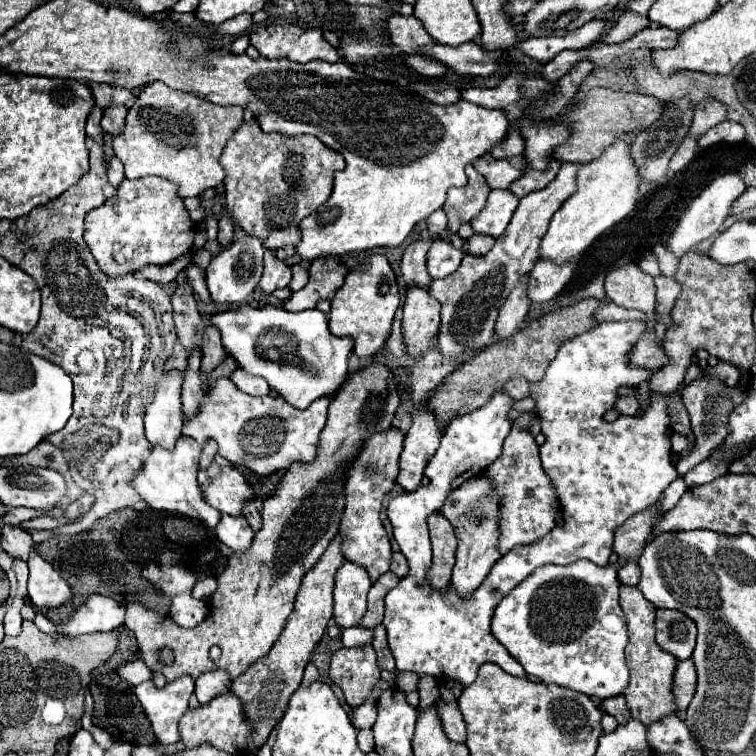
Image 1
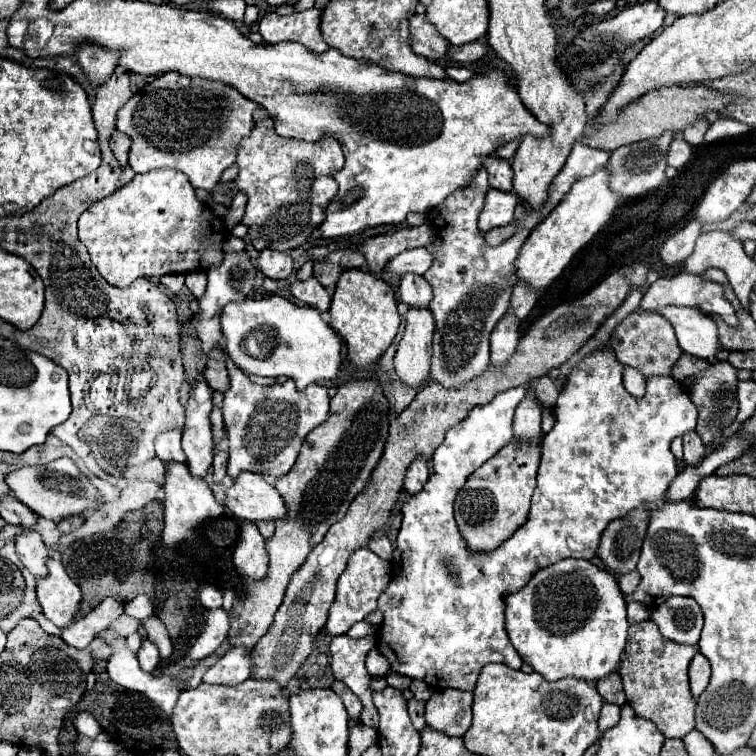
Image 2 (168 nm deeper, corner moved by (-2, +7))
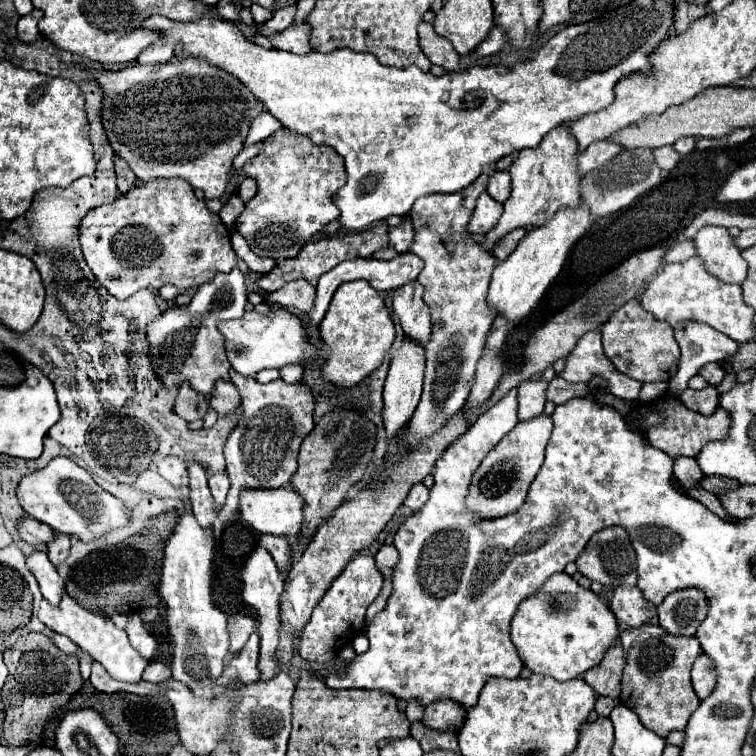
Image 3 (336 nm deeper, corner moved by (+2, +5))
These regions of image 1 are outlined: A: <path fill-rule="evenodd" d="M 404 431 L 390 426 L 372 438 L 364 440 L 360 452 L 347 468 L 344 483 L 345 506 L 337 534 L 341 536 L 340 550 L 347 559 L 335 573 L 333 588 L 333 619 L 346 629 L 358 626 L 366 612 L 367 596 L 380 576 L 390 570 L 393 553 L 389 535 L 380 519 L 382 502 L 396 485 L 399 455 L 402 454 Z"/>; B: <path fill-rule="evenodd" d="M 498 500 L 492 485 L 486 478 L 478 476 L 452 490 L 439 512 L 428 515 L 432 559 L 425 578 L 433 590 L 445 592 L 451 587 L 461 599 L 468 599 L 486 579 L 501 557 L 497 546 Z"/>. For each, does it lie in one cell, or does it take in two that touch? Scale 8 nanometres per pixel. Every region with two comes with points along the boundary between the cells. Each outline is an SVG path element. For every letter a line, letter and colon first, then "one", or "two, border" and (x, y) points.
A: two, border (347, 561), (359, 564), (367, 572), (372, 584)
B: two, border (439, 511), (451, 525), (456, 540), (454, 563), (449, 581), (450, 586)

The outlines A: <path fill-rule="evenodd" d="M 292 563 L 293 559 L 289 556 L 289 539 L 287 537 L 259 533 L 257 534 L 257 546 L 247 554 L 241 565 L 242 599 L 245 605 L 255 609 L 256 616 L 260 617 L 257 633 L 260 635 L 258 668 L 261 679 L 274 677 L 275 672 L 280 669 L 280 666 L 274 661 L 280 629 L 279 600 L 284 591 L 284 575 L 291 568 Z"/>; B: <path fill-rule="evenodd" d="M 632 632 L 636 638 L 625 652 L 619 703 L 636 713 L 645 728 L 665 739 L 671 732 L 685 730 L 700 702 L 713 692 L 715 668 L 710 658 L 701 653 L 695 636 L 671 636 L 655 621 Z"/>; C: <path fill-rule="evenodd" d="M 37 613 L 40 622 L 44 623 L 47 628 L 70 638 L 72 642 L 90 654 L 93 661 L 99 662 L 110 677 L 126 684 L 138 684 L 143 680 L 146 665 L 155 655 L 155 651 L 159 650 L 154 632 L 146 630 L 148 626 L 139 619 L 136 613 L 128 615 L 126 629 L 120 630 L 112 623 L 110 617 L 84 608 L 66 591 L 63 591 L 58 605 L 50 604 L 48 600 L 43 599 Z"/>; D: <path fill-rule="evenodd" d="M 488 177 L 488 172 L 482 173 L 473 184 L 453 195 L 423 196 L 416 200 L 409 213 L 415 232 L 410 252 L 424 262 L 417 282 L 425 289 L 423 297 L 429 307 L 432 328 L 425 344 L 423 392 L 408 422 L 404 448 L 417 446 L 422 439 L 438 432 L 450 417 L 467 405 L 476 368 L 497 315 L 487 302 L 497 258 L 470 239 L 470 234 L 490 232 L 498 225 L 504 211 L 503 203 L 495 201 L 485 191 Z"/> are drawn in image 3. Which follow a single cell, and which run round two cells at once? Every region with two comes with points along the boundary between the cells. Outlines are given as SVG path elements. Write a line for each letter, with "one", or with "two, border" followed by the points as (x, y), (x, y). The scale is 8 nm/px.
A: two, border (257, 545), (261, 545), (269, 553), (283, 575)
B: two, border (701, 653), (695, 658), (690, 669), (690, 683), (695, 695), (701, 700)
C: two, border (124, 631), (127, 633), (129, 643), (148, 661)
D: two, border (484, 191), (477, 197), (473, 212), (467, 223), (467, 229), (471, 233)

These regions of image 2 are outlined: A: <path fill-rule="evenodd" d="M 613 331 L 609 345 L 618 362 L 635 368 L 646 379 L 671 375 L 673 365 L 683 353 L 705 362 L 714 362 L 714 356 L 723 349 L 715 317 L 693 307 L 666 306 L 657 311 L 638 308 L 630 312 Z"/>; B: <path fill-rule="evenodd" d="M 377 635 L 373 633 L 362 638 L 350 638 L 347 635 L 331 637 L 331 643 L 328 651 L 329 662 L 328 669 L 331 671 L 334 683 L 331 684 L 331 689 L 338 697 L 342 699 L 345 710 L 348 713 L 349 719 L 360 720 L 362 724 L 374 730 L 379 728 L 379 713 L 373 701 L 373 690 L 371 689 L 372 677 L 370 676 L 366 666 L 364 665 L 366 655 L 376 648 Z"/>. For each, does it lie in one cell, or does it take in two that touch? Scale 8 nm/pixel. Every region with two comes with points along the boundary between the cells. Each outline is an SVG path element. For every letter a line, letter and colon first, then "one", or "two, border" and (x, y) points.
A: two, border (657, 311), (669, 321), (674, 330), (679, 348), (683, 352)
B: two, border (335, 680), (341, 680), (361, 701), (362, 708), (359, 718)

